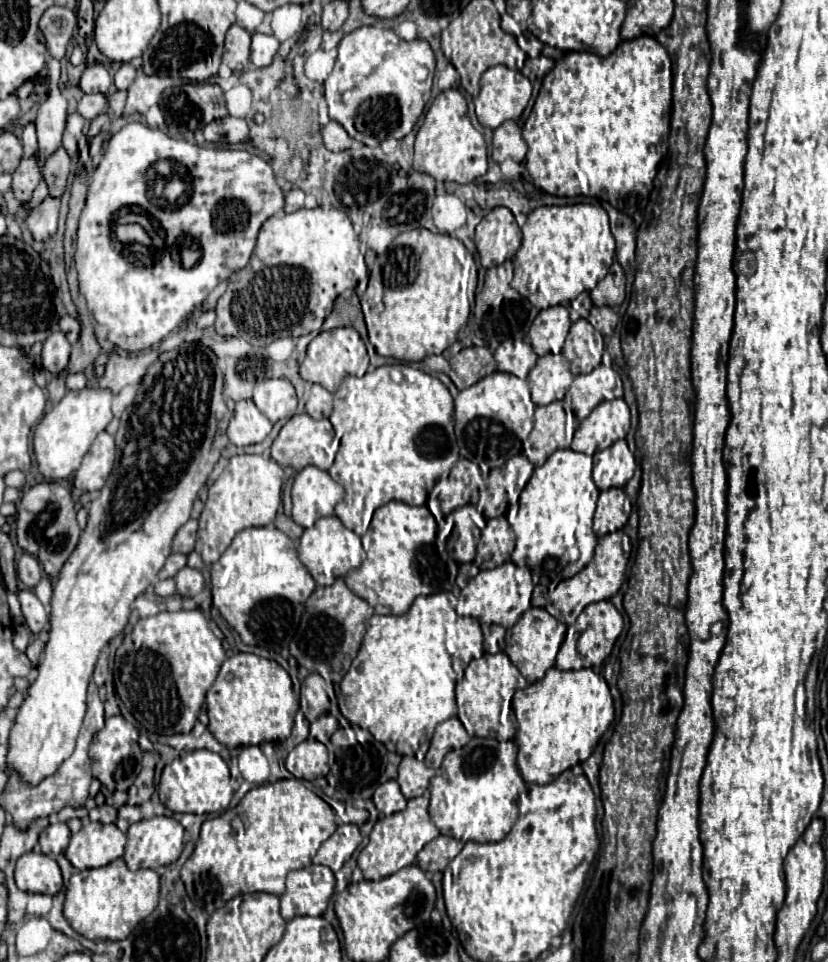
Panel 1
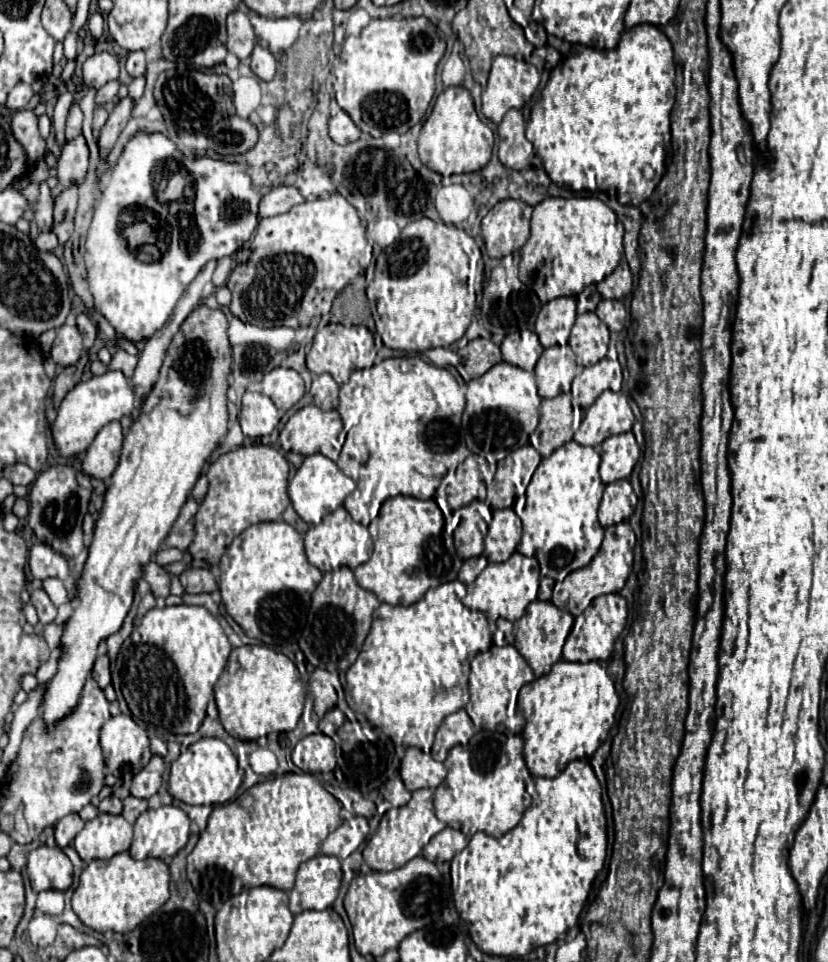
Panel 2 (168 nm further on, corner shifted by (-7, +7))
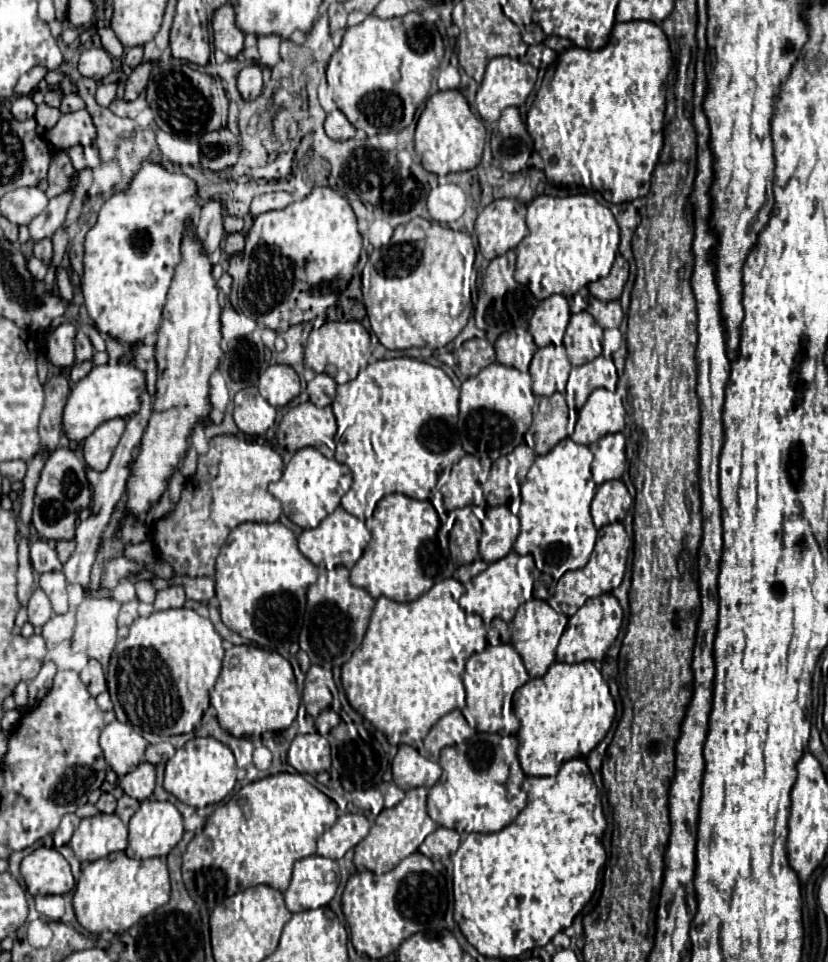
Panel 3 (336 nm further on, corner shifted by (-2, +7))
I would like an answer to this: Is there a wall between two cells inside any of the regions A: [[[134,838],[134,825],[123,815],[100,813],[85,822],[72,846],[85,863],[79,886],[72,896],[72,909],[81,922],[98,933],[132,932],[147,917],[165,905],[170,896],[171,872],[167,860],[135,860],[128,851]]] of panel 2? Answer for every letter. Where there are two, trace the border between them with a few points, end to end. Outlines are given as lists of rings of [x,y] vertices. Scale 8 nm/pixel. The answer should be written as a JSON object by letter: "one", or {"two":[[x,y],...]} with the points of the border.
{"A":{"two":[[127,851],[115,853],[107,858],[93,859],[85,864]]}}

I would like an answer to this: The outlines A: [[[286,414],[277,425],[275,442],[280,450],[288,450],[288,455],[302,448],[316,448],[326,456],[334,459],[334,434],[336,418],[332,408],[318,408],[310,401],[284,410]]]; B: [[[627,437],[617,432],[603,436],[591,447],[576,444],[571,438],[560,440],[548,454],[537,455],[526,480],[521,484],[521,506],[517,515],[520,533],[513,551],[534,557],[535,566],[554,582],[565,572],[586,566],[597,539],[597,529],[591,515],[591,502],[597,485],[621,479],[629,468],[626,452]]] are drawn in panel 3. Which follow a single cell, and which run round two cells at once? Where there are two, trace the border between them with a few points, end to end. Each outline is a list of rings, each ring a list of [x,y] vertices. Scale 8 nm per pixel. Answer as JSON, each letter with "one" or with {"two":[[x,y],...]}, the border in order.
{"A":"one","B":{"two":[[591,447],[590,473],[596,485]]}}

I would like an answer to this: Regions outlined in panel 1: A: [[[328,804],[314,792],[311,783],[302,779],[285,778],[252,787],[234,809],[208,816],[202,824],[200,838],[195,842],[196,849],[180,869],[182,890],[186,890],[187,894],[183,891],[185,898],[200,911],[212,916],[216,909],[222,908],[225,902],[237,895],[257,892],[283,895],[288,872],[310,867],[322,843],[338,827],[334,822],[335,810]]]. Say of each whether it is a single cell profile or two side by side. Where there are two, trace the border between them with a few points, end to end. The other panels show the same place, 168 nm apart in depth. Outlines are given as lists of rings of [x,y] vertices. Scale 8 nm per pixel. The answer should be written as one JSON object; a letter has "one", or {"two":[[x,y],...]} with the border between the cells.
{"A":"one"}

